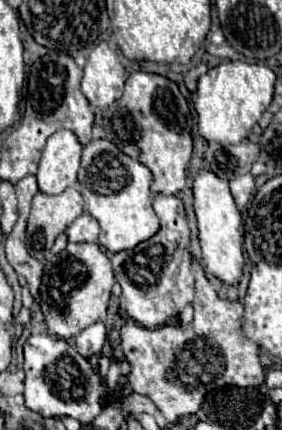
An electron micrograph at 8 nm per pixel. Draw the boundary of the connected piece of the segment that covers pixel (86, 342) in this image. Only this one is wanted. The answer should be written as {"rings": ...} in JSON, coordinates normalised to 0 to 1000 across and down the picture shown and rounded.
{"rings":[[[337,751],[323,760],[309,760],[294,774],[280,774],[266,784],[266,807],[294,830],[323,830],[323,826],[351,826],[365,812],[365,798],[379,793],[379,765],[365,751]]]}

